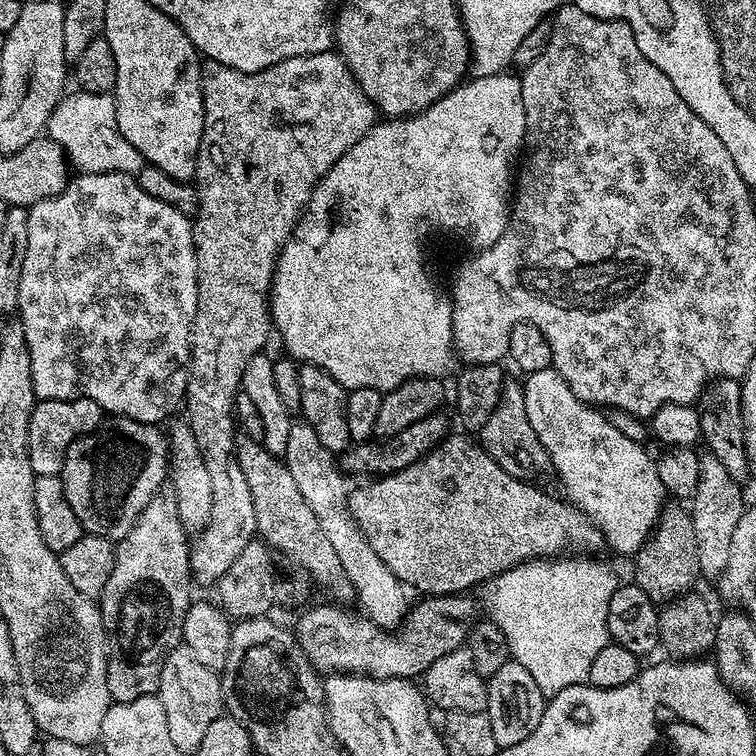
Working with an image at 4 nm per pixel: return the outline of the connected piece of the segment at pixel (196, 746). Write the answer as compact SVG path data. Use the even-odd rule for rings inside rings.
M181 646L169 654L162 666L158 698L162 702L162 710L166 710L166 723L170 726L170 738L174 741L174 746L178 746L181 754L199 753L206 726L210 726L210 722L214 722L225 711L221 677L213 669L202 666L202 662L194 658L189 648Z

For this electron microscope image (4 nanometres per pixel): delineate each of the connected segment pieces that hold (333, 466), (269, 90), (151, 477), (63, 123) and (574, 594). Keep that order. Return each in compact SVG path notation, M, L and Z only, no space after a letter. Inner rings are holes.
M296 422L290 430L290 438L286 442L282 459L288 465L294 482L298 482L302 498L306 498L306 502L310 502L310 510L318 514L322 530L326 530L338 559L342 561L342 570L346 570L346 574L352 580L356 588L355 603L359 611L385 630L399 629L404 617L412 610L414 589L400 581L392 573L390 566L386 566L386 562L382 562L382 558L374 554L374 546L370 546L366 534L357 526L356 520L348 510L350 484L344 481L346 476L337 457L330 450L326 450L314 426L307 422Z
M335 51L319 52L309 56L295 56L289 60L283 60L263 68L261 72L243 72L228 68L225 64L213 64L211 62L203 65L204 73L204 133L200 143L200 153L196 155L196 174L194 187L200 197L200 210L194 217L194 231L192 240L196 243L196 261L198 262L198 310L196 311L196 322L192 330L190 341L190 365L192 369L186 372L186 408L188 413L186 419L192 425L194 434L198 438L198 446L204 455L204 464L212 471L216 484L216 501L210 522L205 526L204 531L195 537L191 545L192 554L192 579L197 585L212 584L219 585L220 579L234 566L234 558L246 550L246 546L257 535L256 519L254 518L254 502L250 498L250 486L246 486L246 478L236 461L236 438L238 435L238 424L234 419L234 405L236 394L241 391L244 371L250 362L250 358L261 355L265 351L264 343L268 335L273 335L274 325L272 323L272 309L270 307L270 293L272 291L272 276L276 273L276 262L280 249L292 239L296 225L300 223L304 215L312 191L315 190L320 179L327 174L340 158L365 136L372 127L378 123L378 109L368 95L361 90L354 74L348 69L347 62L343 56Z
M128 418L123 421L124 429L121 430L120 436L100 436L101 434L89 434L86 436L80 436L77 440L70 445L64 455L64 471L62 473L62 479L64 482L64 493L66 494L66 500L70 502L70 506L74 510L74 514L78 518L78 522L84 527L85 533L90 536L101 536L107 540L118 542L122 537L136 525L136 519L140 517L141 510L150 502L150 498L154 498L156 493L161 491L165 487L166 477L170 472L170 461L168 459L168 437L163 431L160 432L155 428L157 425L143 424L143 419L140 418Z
M77 91L76 96L65 95L60 105L52 111L46 129L47 139L54 141L64 151L65 157L73 165L80 167L84 174L93 172L122 172L138 174L146 161L118 130L116 101L111 95L99 92ZM76 163L76 164L75 164Z
M537 558L482 584L487 619L504 635L511 659L530 670L545 694L587 681L590 662L610 643L608 607L617 587L615 574L596 558Z

